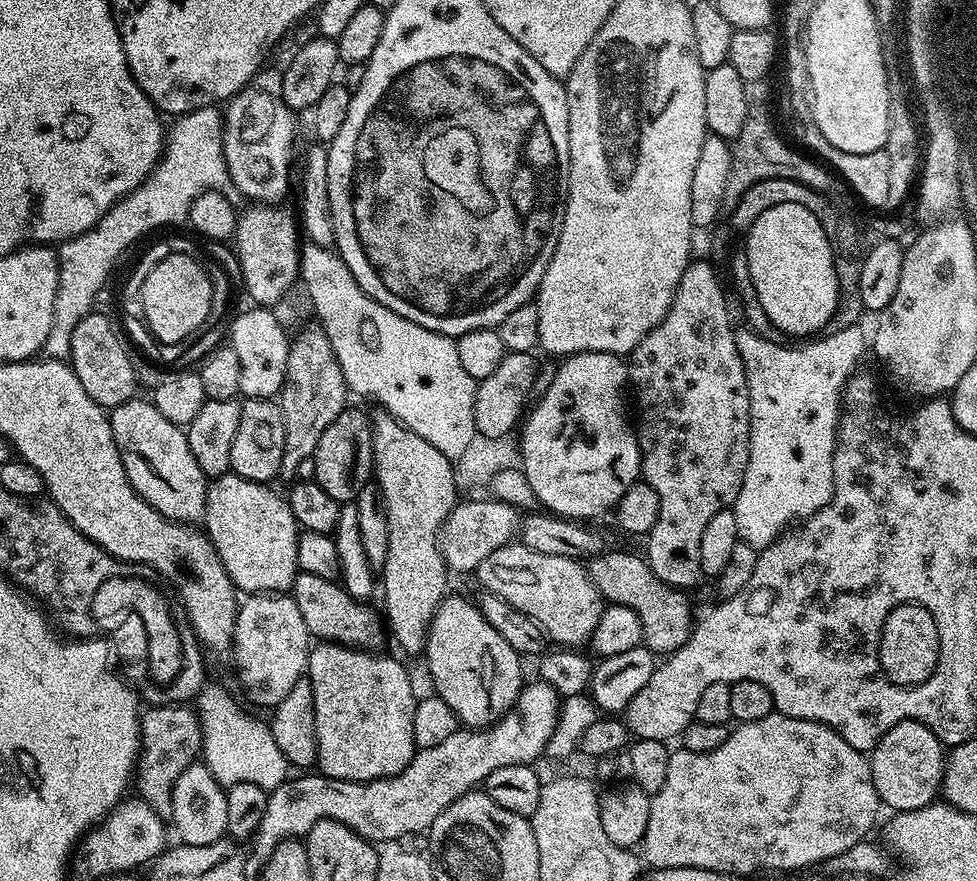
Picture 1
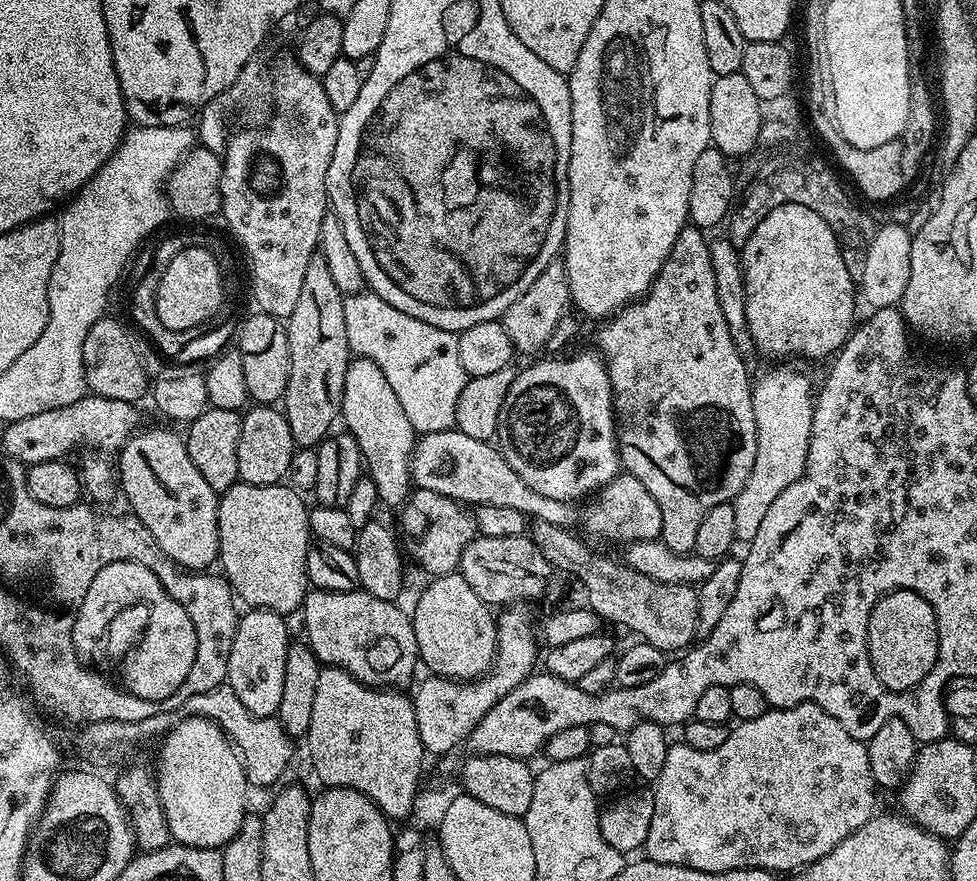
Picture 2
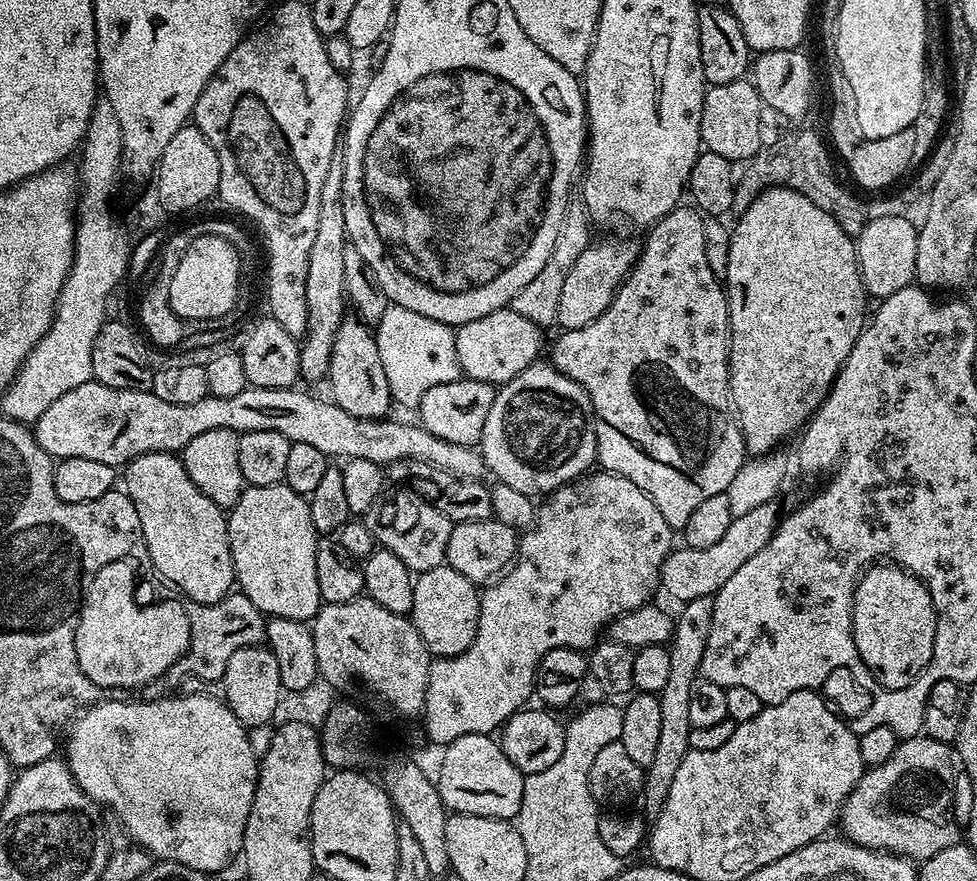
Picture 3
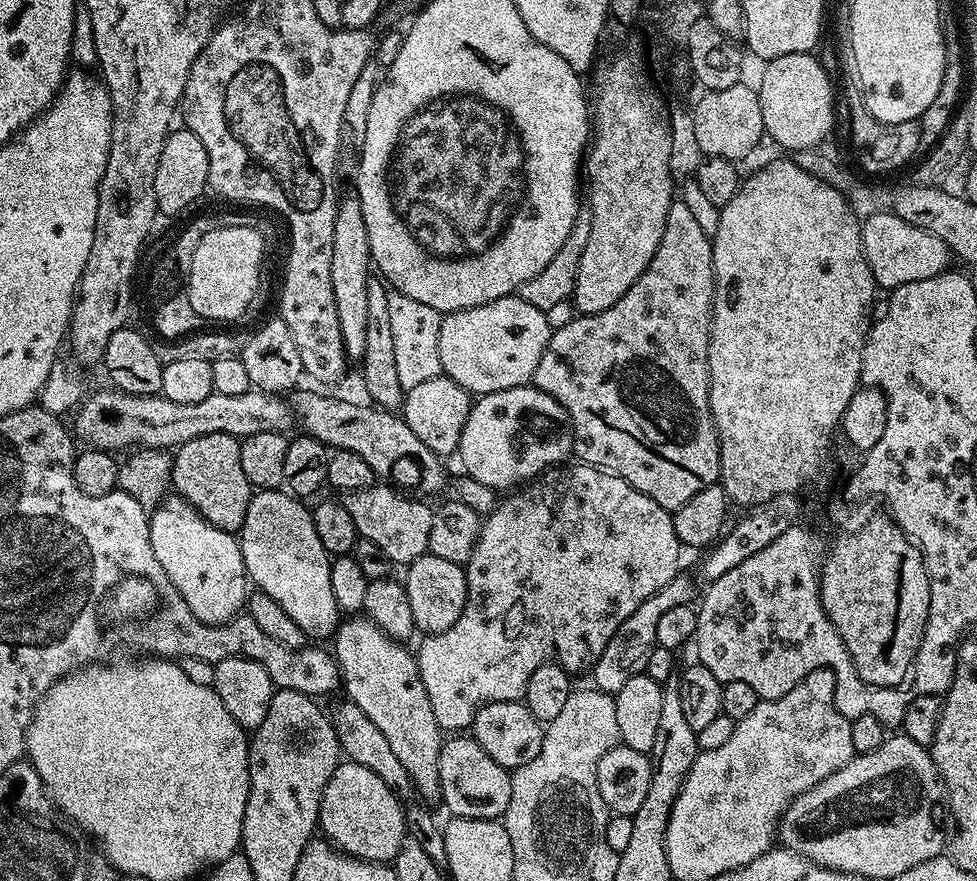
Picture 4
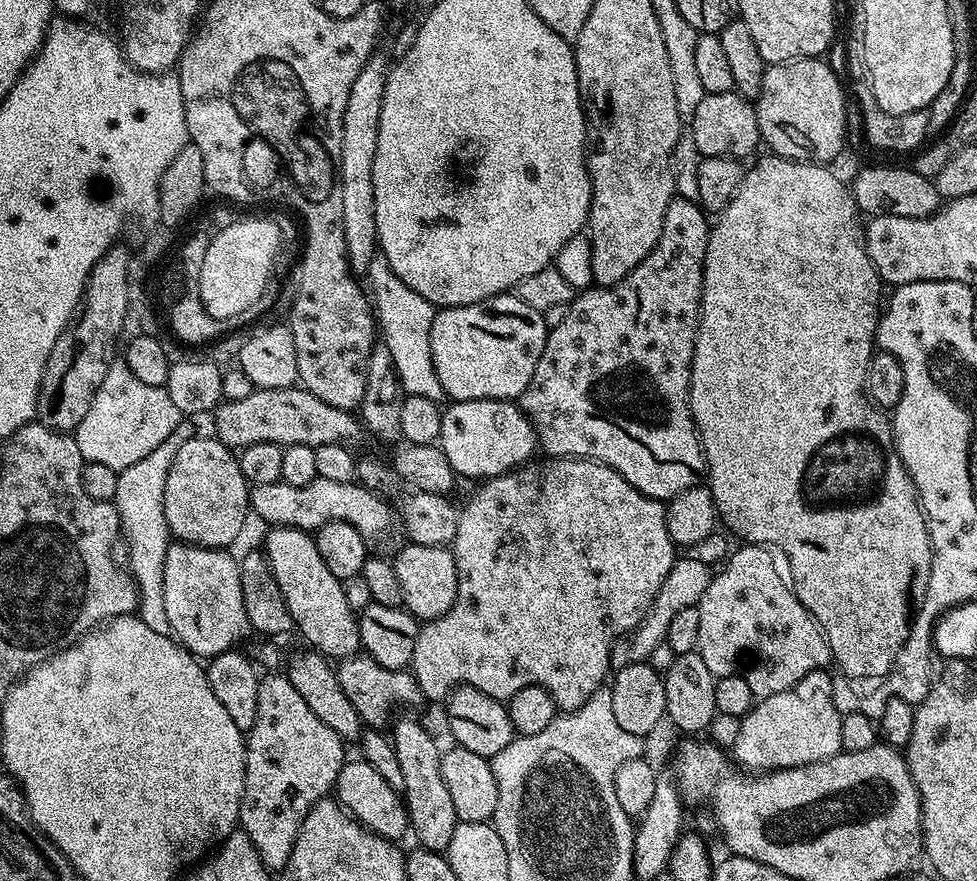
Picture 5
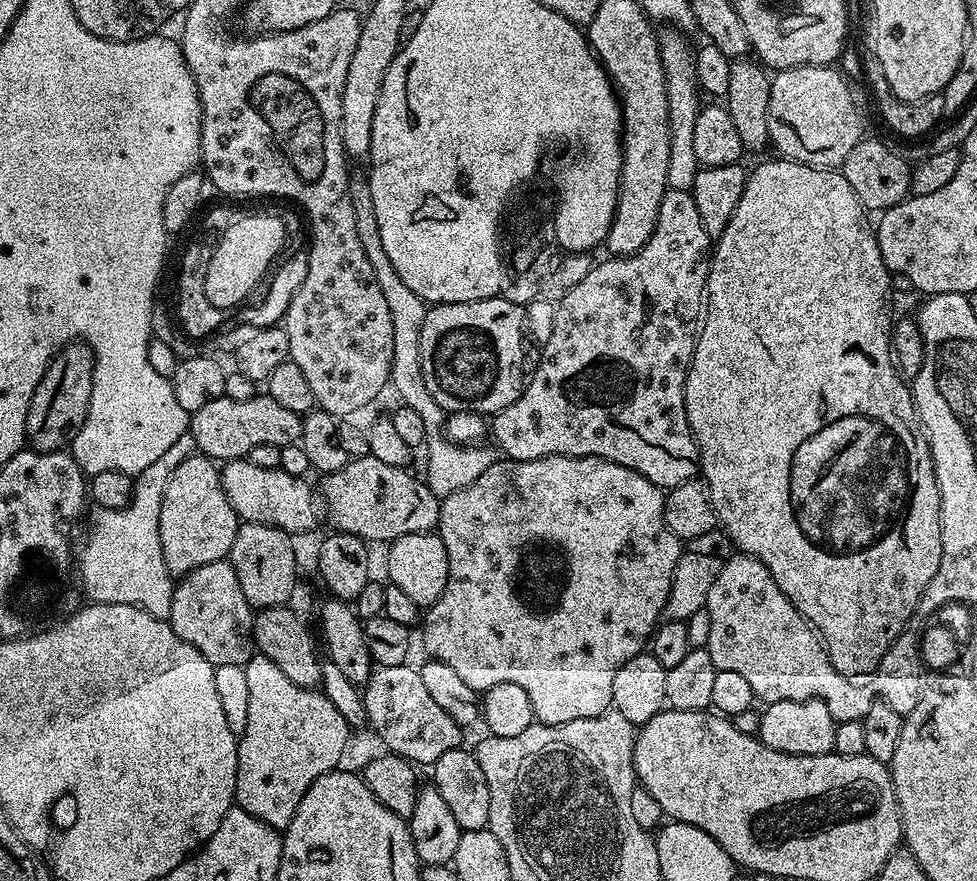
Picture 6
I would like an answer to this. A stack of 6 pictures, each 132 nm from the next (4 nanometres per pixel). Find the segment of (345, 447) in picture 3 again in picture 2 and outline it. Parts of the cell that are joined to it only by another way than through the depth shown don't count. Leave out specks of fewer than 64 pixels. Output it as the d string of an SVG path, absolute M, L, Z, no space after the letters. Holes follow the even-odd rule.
M86 395L70 406L51 408L42 414L34 414L7 425L3 429L3 455L12 456L27 466L65 459L68 453L64 452L72 452L75 448L88 448L84 450L95 450L100 454L119 453L125 442L137 431L136 423L140 416L136 413L136 408L137 405L133 402ZM455 430L426 432L417 439L416 449L412 452L412 483L416 488L434 490L434 494L442 494L465 506L510 506L513 510L522 510L522 514L533 521L541 520L553 526L571 530L575 529L578 524L578 508L573 501L546 498L546 494L538 494L538 490L522 482L514 466L506 462L506 458L495 443L470 438L470 434L462 434Z

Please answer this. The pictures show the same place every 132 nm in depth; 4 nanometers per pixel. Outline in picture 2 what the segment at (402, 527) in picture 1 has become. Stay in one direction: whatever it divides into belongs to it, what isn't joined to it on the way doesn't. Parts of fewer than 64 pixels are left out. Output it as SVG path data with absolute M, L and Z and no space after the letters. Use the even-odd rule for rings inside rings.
M356 356L349 362L342 386L339 415L344 420L343 427L358 442L360 455L366 465L367 475L372 477L378 490L378 498L383 507L399 510L410 495L412 483L412 452L416 449L418 433L410 426L402 402L390 387L386 374L370 358Z

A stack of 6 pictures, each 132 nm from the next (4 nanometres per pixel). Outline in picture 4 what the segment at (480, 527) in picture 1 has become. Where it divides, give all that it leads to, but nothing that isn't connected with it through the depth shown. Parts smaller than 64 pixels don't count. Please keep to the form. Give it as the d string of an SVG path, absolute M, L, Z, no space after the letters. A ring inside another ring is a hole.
M376 482L371 488L347 493L342 502L346 510L350 510L350 518L354 518L357 533L363 539L374 542L374 546L382 546L386 558L390 558L393 565L410 565L428 552L433 509L427 508L422 501L411 500L387 488L384 482Z

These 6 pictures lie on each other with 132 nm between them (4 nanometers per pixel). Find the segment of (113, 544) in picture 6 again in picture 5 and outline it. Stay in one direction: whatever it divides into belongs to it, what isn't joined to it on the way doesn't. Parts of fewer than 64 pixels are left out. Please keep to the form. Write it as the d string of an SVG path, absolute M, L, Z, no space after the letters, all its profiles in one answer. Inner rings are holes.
M188 418L181 419L180 424L154 450L146 454L142 462L134 462L120 473L120 488L116 491L114 507L120 516L120 530L123 543L128 543L128 561L126 567L132 573L132 579L136 581L138 593L138 615L140 619L150 626L150 630L163 636L171 633L170 621L166 618L166 601L162 599L164 593L164 563L166 562L166 550L170 543L170 533L166 526L166 514L164 513L164 491L166 490L166 474L170 474L170 462L174 462L174 454L190 438L198 435L193 421Z

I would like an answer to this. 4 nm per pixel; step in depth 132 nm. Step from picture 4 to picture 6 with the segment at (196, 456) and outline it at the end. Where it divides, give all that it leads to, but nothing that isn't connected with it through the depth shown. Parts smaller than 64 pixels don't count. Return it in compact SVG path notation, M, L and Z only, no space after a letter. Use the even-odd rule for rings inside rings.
M199 454L188 456L186 462L174 466L162 494L158 534L162 538L166 570L173 578L179 578L198 570L198 566L225 559L234 546L234 534L238 534L241 523L226 498L226 490L222 490L217 461Z

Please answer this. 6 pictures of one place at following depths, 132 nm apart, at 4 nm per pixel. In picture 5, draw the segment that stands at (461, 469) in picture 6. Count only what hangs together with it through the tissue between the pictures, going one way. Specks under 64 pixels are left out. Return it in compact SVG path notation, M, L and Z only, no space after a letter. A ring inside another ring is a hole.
M377 254L370 262L366 279L379 335L386 350L390 350L394 358L394 370L405 393L437 402L443 401L445 394L442 382L438 382L438 374L434 374L434 358L430 354L430 326L434 326L438 311L436 305L422 298L422 294L410 290L410 286L406 286L406 282L402 282L402 278L398 278L398 274L390 270L390 262L382 254Z

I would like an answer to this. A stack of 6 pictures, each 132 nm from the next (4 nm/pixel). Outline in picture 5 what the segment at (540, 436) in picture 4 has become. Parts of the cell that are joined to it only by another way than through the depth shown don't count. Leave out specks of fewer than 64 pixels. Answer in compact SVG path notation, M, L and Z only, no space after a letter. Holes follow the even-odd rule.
M457 400L449 405L442 412L438 445L445 452L457 477L469 476L475 482L483 482L491 477L501 476L503 472L511 472L533 459L532 451L537 451L538 448L536 429L524 415L519 403L511 400Z

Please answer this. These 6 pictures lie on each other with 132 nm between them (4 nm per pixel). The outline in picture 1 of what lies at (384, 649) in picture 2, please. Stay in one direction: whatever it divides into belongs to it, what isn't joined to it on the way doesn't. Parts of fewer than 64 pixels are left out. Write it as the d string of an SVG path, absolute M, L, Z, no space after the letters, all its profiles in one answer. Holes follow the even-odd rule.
M297 571L290 595L295 600L298 610L302 610L309 637L320 642L345 644L348 648L361 650L372 650L377 647L375 644L380 640L380 628L382 632L382 620L377 609L375 612L374 609L367 608L367 603L355 600L337 581Z

